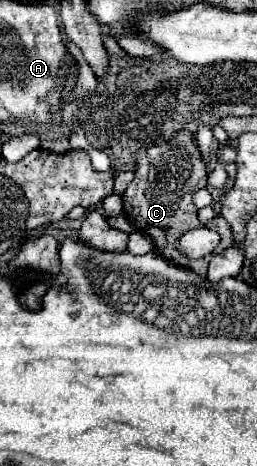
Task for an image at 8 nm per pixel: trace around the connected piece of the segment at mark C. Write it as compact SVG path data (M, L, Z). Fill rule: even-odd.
M180 132L172 142L156 144L148 150L140 150L136 158L136 176L128 184L122 200L124 214L132 222L132 226L150 238L154 244L154 252L164 260L182 266L200 278L206 276L210 256L200 260L190 260L176 250L176 240L180 234L202 226L198 222L198 208L192 204L192 196L196 190L206 186L208 168L200 158L198 144L188 132Z

